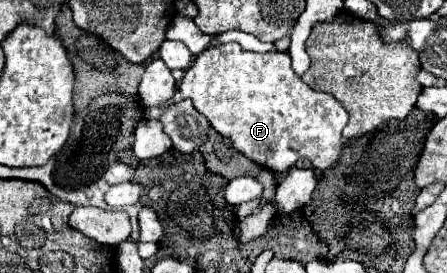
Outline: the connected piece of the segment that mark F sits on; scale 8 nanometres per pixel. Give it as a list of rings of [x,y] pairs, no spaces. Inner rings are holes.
[[[238,43],[210,47],[196,57],[178,91],[184,99],[194,103],[222,137],[232,141],[236,151],[274,173],[286,173],[300,161],[306,161],[312,169],[326,171],[334,167],[342,155],[342,129],[348,123],[348,111],[332,95],[310,89],[290,67],[290,57],[286,53],[254,53],[242,49]]]

